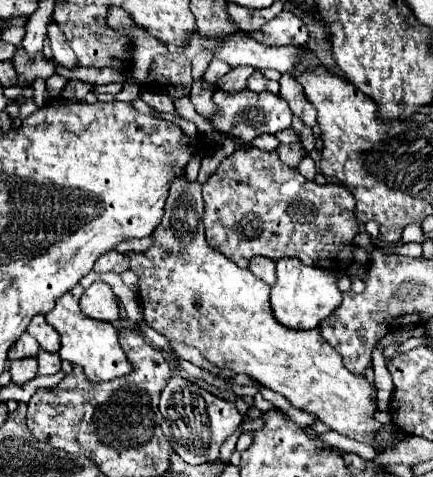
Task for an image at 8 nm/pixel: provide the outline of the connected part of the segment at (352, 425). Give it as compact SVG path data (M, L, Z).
M178 175L170 185L170 195L166 199L166 213L160 225L150 235L152 245L148 251L136 253L128 251L130 271L138 275L140 281L140 305L144 311L144 321L162 333L172 343L184 343L196 347L204 359L208 359L218 369L230 369L234 373L244 373L256 379L260 385L270 387L272 391L284 395L296 409L318 415L332 431L338 431L346 437L352 437L362 443L372 443L372 435L380 429L380 423L372 419L376 411L372 397L376 395L374 387L354 373L350 373L340 353L330 347L318 329L296 331L284 329L270 311L268 293L270 285L256 279L250 269L242 269L214 251L204 237L204 199L202 185L198 181L188 181L186 175Z

